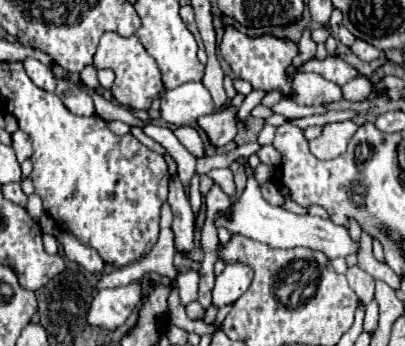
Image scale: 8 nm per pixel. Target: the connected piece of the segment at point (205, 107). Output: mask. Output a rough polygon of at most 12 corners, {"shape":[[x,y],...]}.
{"shape":[[202,82],[162,94],[160,116],[186,126],[214,112]]}

